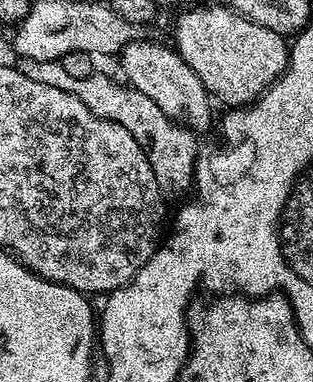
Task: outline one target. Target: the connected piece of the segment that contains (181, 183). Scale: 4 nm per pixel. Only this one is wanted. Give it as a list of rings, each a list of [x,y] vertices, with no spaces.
[[[23,58],[16,68],[21,74],[28,76],[28,80],[36,80],[39,84],[52,84],[64,92],[72,92],[76,100],[81,100],[87,106],[88,112],[96,112],[96,116],[112,120],[116,124],[124,124],[124,128],[128,128],[128,132],[136,136],[140,148],[144,148],[148,164],[152,164],[152,176],[156,176],[156,184],[160,184],[163,195],[185,195],[193,187],[194,164],[200,149],[200,143],[194,139],[197,138],[195,131],[160,112],[160,108],[156,108],[156,104],[152,104],[152,100],[148,100],[144,92],[121,81],[113,82],[108,75],[101,72],[89,74],[84,80],[75,80],[73,76],[68,76],[68,72],[64,72],[61,61],[37,62]]]

